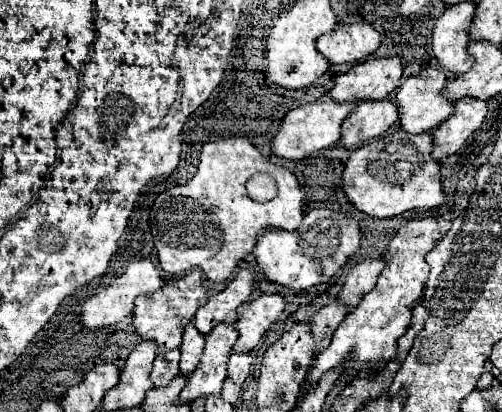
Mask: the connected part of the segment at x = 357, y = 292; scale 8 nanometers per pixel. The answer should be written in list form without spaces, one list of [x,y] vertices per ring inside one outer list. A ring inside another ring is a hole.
[[[383,256],[381,258],[367,258],[363,262],[357,262],[347,274],[347,280],[343,284],[339,300],[349,304],[351,310],[353,310],[359,304],[359,300],[363,298],[363,294],[367,294],[375,288],[383,266],[385,266]]]

